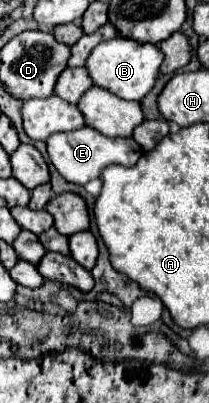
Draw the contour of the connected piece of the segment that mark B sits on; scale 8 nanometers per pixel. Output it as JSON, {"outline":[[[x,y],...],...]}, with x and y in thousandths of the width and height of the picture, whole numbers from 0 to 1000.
{"outline":[[[584,89],[469,109],[411,149],[411,169],[421,169],[421,189],[440,194],[440,208],[555,233],[565,243],[651,248],[651,253],[679,248],[727,223],[766,159],[775,159],[775,129],[756,124],[756,114],[660,109]]]}

